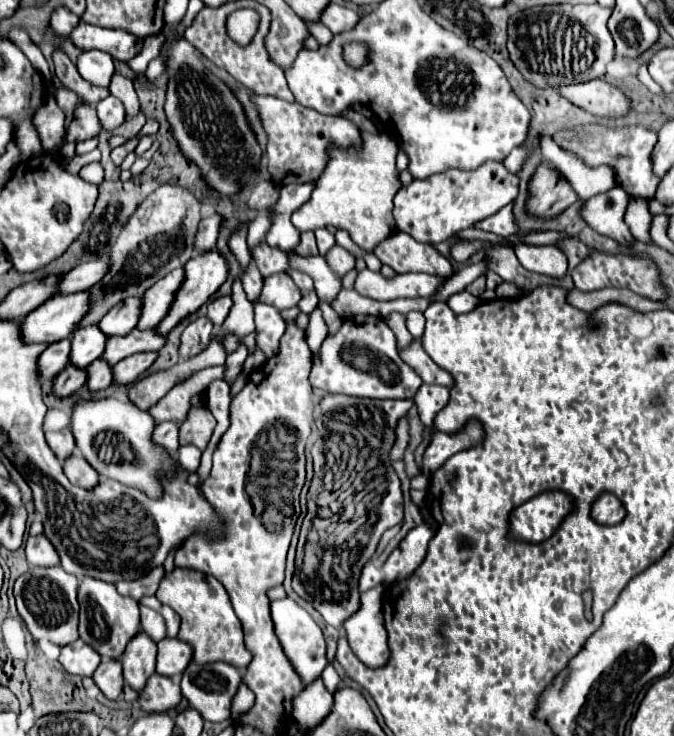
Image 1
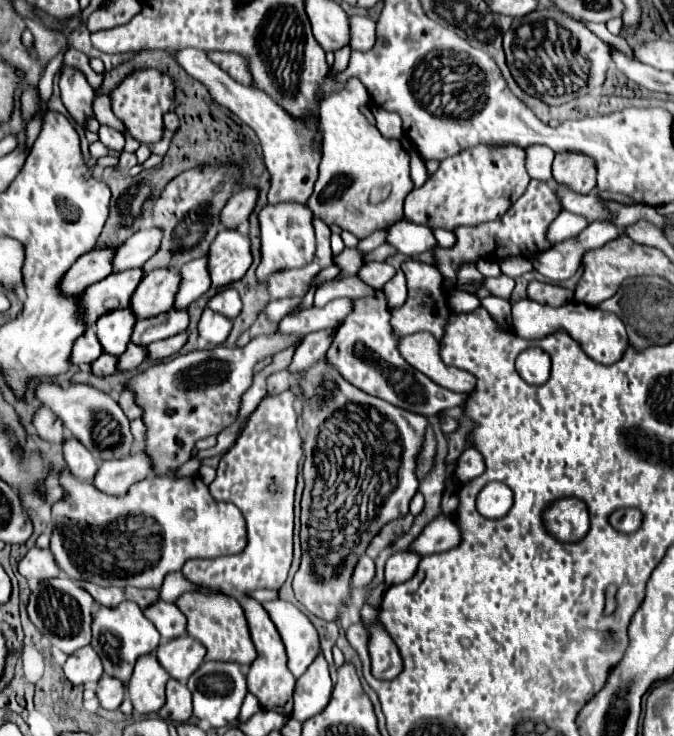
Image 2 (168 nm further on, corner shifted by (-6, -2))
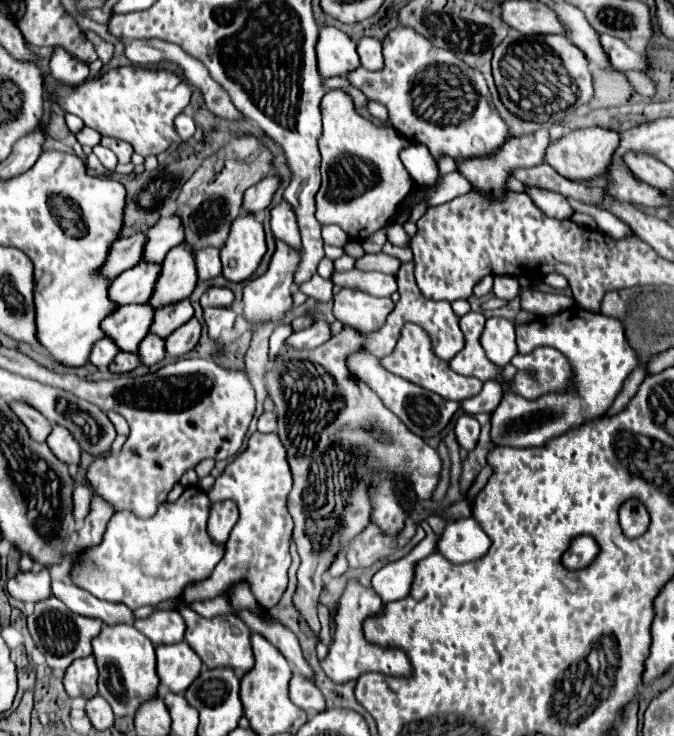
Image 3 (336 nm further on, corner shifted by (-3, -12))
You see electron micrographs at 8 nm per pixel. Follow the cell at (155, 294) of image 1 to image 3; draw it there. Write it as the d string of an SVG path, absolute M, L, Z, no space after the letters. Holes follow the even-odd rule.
M205 248L203 252L197 252L195 254L195 264L197 264L199 282L207 282L207 280L221 274L221 260L219 260L219 250L217 248Z

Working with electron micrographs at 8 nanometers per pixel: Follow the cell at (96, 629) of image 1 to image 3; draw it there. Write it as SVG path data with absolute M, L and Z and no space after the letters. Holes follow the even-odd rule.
M105 626L93 640L93 656L99 668L99 694L111 704L115 716L133 716L137 706L157 692L155 646L135 626Z

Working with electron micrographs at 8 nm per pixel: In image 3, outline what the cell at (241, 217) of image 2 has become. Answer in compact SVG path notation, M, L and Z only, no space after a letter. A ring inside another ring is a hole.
M269 176L263 182L251 186L243 196L241 210L247 214L259 214L261 210L265 210L271 204L271 198L277 190L277 184L279 184L279 180L275 176Z

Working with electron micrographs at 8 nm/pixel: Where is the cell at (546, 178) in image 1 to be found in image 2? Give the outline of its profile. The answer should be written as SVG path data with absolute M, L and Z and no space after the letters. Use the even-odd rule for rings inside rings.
M556 154L552 164L552 176L560 186L566 186L580 194L590 194L596 188L594 158L586 154Z

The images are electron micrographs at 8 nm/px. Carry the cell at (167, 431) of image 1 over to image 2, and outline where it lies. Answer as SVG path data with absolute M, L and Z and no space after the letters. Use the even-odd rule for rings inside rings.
M136 452L122 460L106 460L98 468L92 484L110 496L124 496L128 488L150 476L150 458L144 452Z

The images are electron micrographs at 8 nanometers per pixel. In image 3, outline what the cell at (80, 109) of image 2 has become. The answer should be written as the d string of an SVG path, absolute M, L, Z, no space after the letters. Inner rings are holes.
M57 48L55 54L51 56L51 76L67 86L75 86L81 84L87 76L89 76L89 68L87 64L83 64L81 60L75 60L71 56L67 56L67 52L63 48Z

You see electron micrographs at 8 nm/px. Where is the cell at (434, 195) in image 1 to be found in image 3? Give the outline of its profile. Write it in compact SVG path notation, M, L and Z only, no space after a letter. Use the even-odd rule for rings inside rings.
M537 130L535 134L519 136L515 140L509 140L493 156L483 156L483 158L475 158L473 156L473 158L459 160L457 162L457 172L471 182L473 192L477 192L481 196L487 196L491 200L499 200L501 196L507 194L507 180L511 178L513 170L517 170L517 168L531 168L531 166L541 164L547 146L549 146L549 134L547 134L547 130Z

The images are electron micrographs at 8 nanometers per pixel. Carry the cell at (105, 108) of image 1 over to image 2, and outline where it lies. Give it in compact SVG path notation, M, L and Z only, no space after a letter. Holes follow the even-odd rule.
M100 126L98 138L110 150L120 152L124 148L124 134L120 130L114 130L114 128L108 128L108 126Z

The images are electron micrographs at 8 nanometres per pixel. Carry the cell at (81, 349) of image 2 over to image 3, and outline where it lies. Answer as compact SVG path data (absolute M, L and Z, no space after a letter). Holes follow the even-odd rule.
M101 338L101 340L97 340L97 342L93 344L93 350L91 350L91 354L89 354L89 362L91 362L93 366L107 368L107 366L111 364L111 360L115 358L117 352L119 352L119 350L115 348L115 344L111 344L111 340Z

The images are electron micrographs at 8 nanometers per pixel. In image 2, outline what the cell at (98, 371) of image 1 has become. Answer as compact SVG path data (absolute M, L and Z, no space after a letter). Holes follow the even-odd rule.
M132 342L128 344L128 350L120 356L118 368L120 370L134 370L146 360L146 348L144 346L134 346Z

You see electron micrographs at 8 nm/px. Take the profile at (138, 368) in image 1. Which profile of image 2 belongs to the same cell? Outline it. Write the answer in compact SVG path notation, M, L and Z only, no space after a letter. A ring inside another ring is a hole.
M184 330L184 332L176 334L176 336L172 336L172 338L164 338L164 340L152 342L152 344L148 346L148 356L150 356L152 360L170 358L172 354L180 352L180 348L186 344L186 340L188 340L188 332Z

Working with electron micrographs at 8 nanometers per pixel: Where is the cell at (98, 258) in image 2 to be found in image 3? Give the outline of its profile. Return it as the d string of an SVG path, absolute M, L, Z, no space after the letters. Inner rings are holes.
M135 234L123 240L115 240L109 248L109 256L101 268L103 278L117 278L121 272L141 262L141 252L145 244L145 234Z

